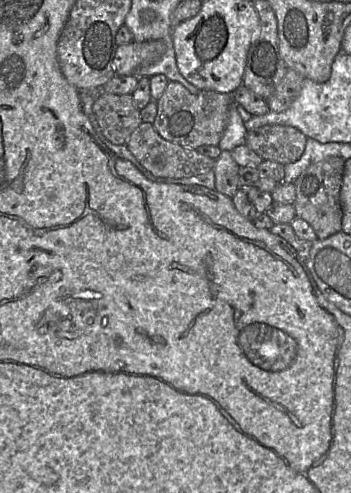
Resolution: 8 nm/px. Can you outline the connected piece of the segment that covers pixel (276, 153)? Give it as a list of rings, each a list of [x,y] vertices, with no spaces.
[[[268,124],[247,131],[245,144],[263,160],[287,165],[302,156],[306,141],[307,137],[295,127]]]

